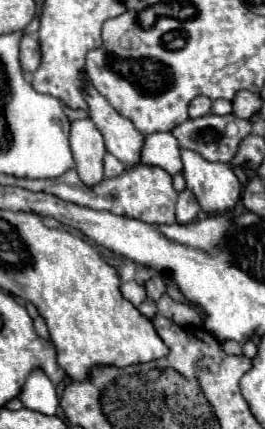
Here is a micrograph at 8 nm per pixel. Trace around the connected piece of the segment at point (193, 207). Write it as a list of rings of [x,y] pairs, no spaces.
[[[184,189],[180,195],[178,195],[178,205],[176,205],[176,221],[178,223],[192,223],[200,213],[200,205],[196,201],[196,197]]]

